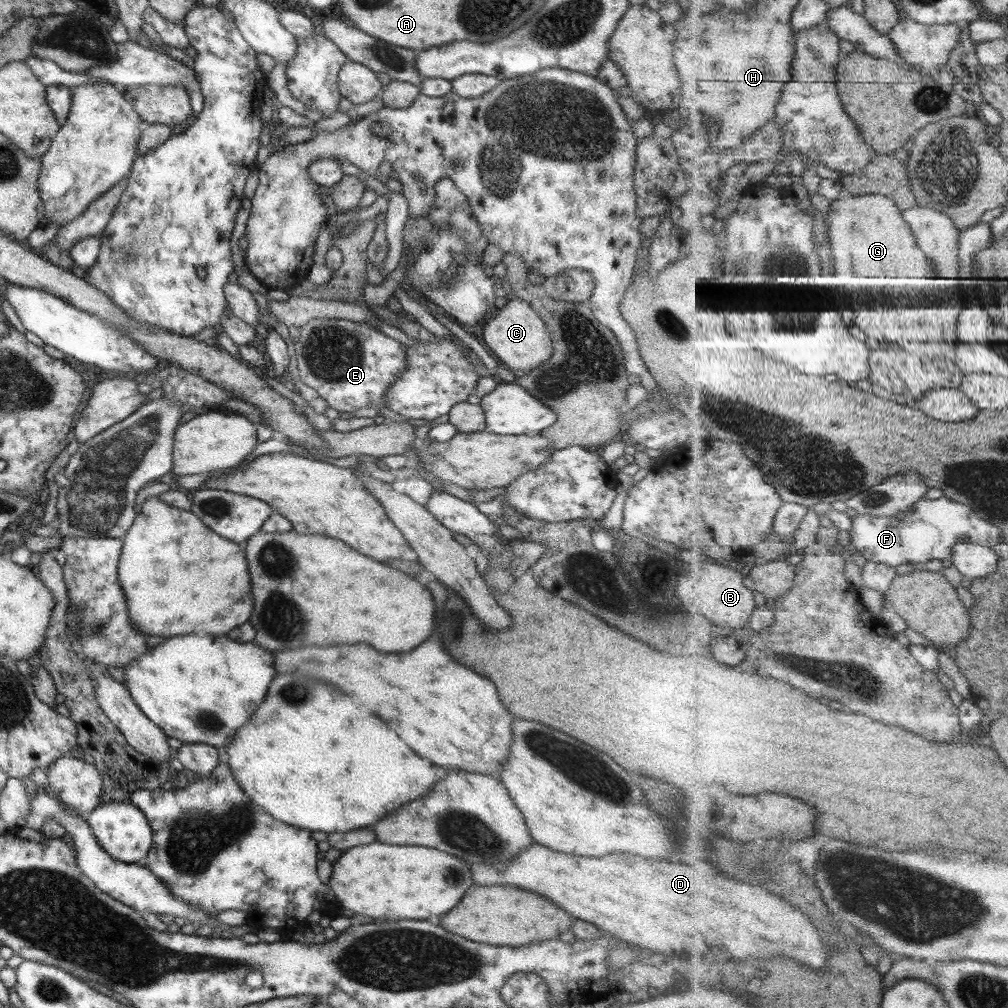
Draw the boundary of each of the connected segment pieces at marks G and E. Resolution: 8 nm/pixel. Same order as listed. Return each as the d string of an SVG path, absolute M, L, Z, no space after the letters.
M865 193L862 195L846 195L836 198L827 211L828 236L833 256L837 260L837 272L853 272L861 276L895 276L905 278L909 284L909 270L911 270L911 288L949 288L961 286L965 278L941 278L936 276L933 261L920 249L916 236L905 220L904 213L893 198L883 194Z
M313 318L304 324L294 342L298 375L329 407L342 416L369 404L384 406L387 386L406 367L403 345L365 323Z

